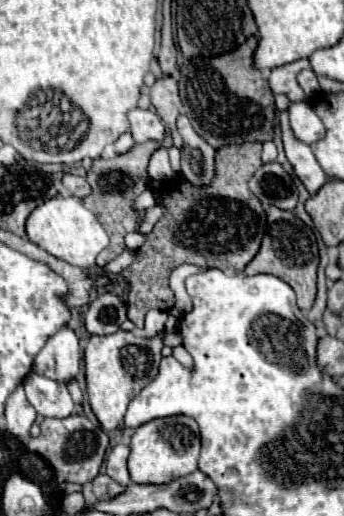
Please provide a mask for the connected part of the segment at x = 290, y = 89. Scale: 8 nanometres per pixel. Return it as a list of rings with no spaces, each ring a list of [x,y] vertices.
[[[299,59],[281,67],[275,67],[269,75],[269,85],[273,93],[283,93],[289,97],[289,101],[305,101],[305,93],[301,91],[297,83],[297,73],[309,69],[307,59]]]

